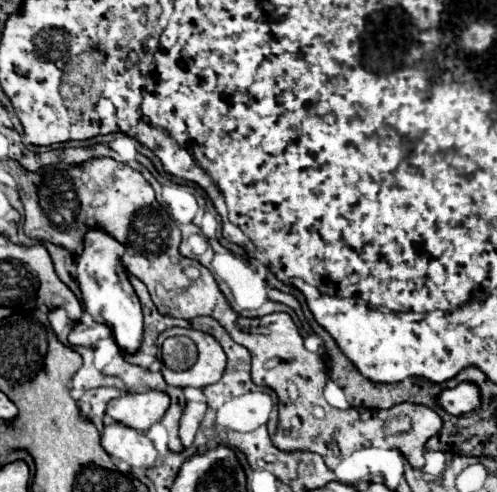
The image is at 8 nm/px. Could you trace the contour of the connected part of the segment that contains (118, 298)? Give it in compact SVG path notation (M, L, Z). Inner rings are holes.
M90 230L84 238L84 254L76 258L78 284L82 290L82 300L86 312L100 324L110 326L118 348L126 354L136 354L142 344L142 310L140 302L128 282L128 274L124 266L120 266L120 258L124 254L124 246L108 234L100 230Z

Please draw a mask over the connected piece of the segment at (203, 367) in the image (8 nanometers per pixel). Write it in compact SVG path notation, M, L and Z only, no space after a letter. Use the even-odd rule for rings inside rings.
M174 328L174 330L160 334L160 338L168 338L168 336L188 336L198 346L198 360L192 368L184 370L184 372L174 372L174 370L162 366L160 372L168 386L204 388L204 386L216 384L222 378L222 372L226 368L226 354L224 354L222 346L210 334L198 332L192 328Z

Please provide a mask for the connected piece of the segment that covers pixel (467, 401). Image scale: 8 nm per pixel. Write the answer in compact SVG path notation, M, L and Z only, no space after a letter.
M460 382L454 388L444 388L436 396L436 404L452 416L462 416L480 406L480 390L470 382Z

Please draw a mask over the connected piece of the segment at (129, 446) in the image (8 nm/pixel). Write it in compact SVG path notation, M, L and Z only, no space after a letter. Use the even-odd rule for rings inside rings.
M116 422L104 426L102 448L110 454L112 460L124 462L130 468L152 468L158 456L146 434L128 430L128 426L116 426Z

